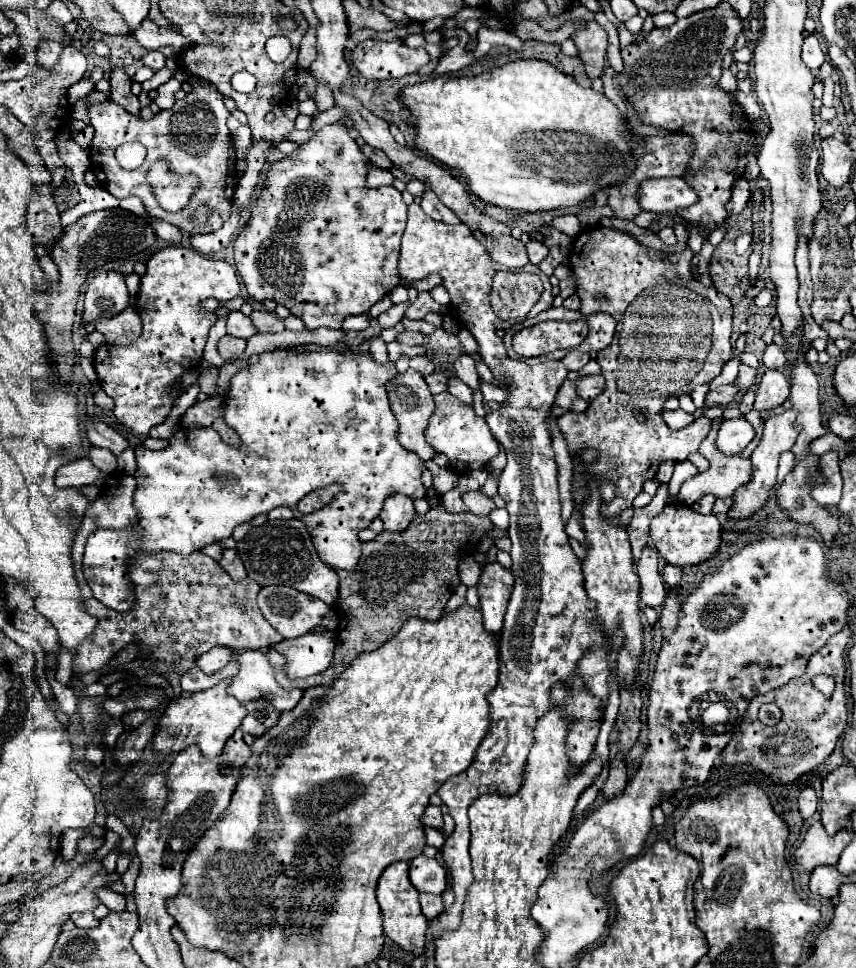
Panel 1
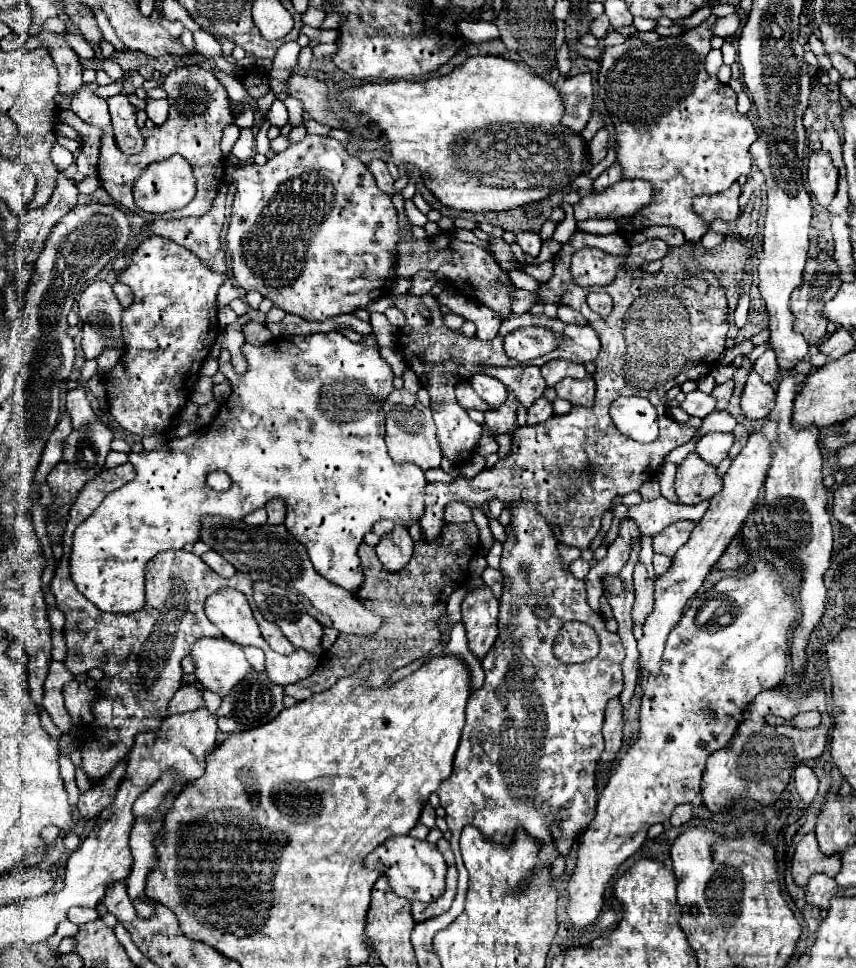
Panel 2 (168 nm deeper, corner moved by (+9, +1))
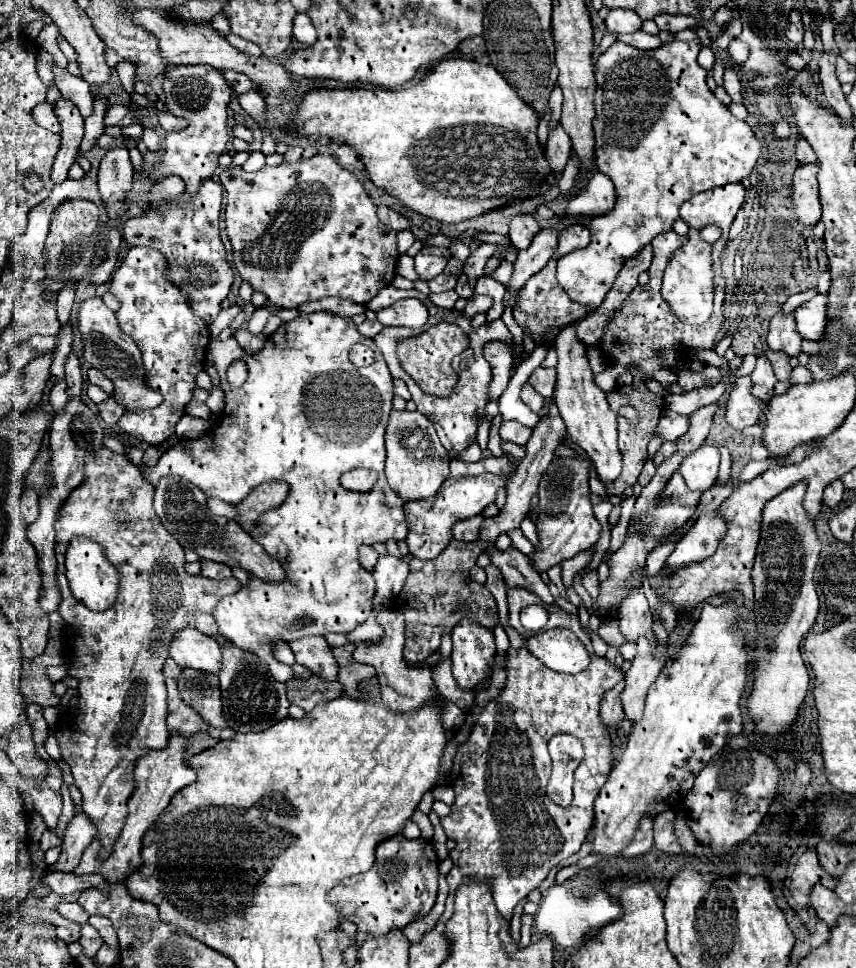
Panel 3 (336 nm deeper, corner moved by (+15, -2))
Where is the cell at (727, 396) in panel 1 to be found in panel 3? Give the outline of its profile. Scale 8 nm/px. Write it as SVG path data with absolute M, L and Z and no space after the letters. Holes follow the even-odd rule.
M667 410L661 414L661 420L657 424L657 436L665 442L675 442L687 432L687 428L689 428L687 416L681 416L681 414Z

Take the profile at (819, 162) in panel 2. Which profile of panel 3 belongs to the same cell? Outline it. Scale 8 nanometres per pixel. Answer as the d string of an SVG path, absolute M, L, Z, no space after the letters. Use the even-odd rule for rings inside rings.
M803 164L795 170L791 184L791 202L797 218L805 226L815 226L821 218L819 186L817 186L817 164Z

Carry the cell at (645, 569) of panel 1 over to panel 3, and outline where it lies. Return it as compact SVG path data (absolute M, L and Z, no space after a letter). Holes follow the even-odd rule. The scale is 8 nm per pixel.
M641 590L631 592L621 604L619 630L625 636L625 642L637 642L641 636L653 636L649 604Z

